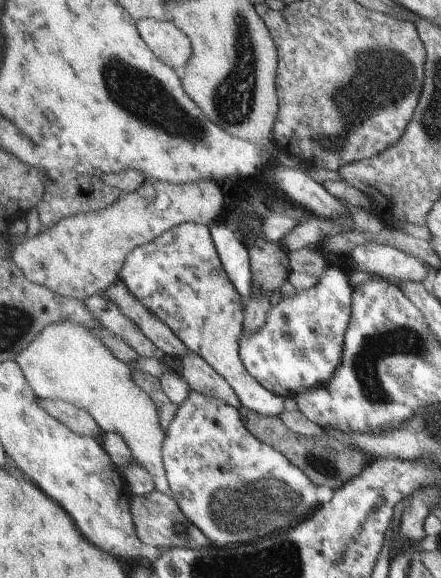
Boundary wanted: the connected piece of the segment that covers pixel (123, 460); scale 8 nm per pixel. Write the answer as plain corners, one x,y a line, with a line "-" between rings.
72,321
54,323
34,339
17,363
37,396
64,400
93,416
108,433
104,447
118,469
128,469
138,457
154,477
155,491
170,495
164,461
165,434
160,429
158,409
150,395
132,379
134,371
130,365
116,357
93,329

